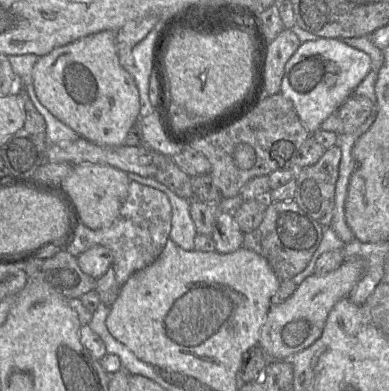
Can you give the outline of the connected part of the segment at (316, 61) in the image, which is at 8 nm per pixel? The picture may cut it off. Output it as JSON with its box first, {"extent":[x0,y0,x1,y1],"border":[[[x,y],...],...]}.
{"extent":[280,38,370,134],"border":[[[319,38],[316,41],[306,41],[300,44],[287,61],[280,93],[292,101],[302,124],[313,134],[352,95],[370,70],[370,57],[341,39]]]}

